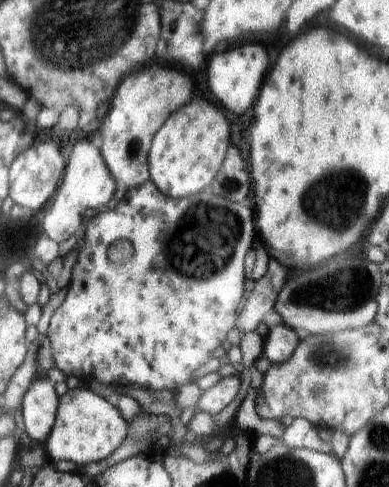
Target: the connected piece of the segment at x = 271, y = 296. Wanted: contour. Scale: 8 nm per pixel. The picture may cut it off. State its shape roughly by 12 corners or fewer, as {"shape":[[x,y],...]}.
{"shape":[[270,258],[236,319],[256,332],[288,280],[290,270]]}

